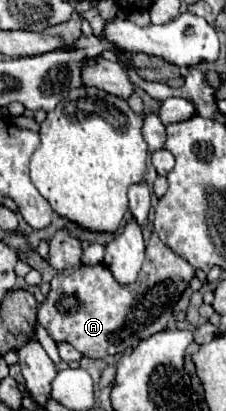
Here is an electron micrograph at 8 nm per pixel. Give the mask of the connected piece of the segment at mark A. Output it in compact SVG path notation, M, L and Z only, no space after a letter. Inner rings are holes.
M152 234L146 246L144 266L134 284L120 288L104 264L82 264L74 272L54 276L50 294L38 308L38 322L54 342L64 340L88 358L124 354L136 342L162 332L168 326L172 320L172 308L192 276L194 268Z

